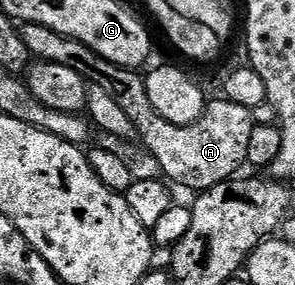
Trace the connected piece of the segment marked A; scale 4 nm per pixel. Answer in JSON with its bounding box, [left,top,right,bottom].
[20,24,254,192]

